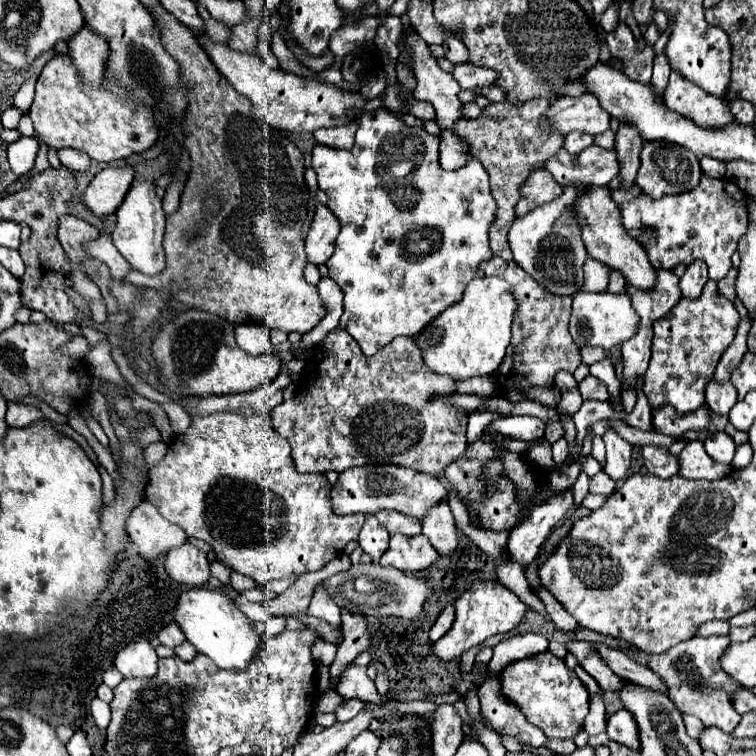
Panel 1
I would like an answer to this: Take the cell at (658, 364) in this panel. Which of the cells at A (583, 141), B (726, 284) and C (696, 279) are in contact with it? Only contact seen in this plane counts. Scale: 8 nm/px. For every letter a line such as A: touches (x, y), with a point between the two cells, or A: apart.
A: apart
B: touches (722, 294)
C: touches (699, 295)

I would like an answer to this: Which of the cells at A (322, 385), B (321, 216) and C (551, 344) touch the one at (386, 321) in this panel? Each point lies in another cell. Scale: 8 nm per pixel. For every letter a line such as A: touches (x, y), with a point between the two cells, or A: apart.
A: touches (377, 351)
B: touches (337, 235)
C: touches (483, 260)

